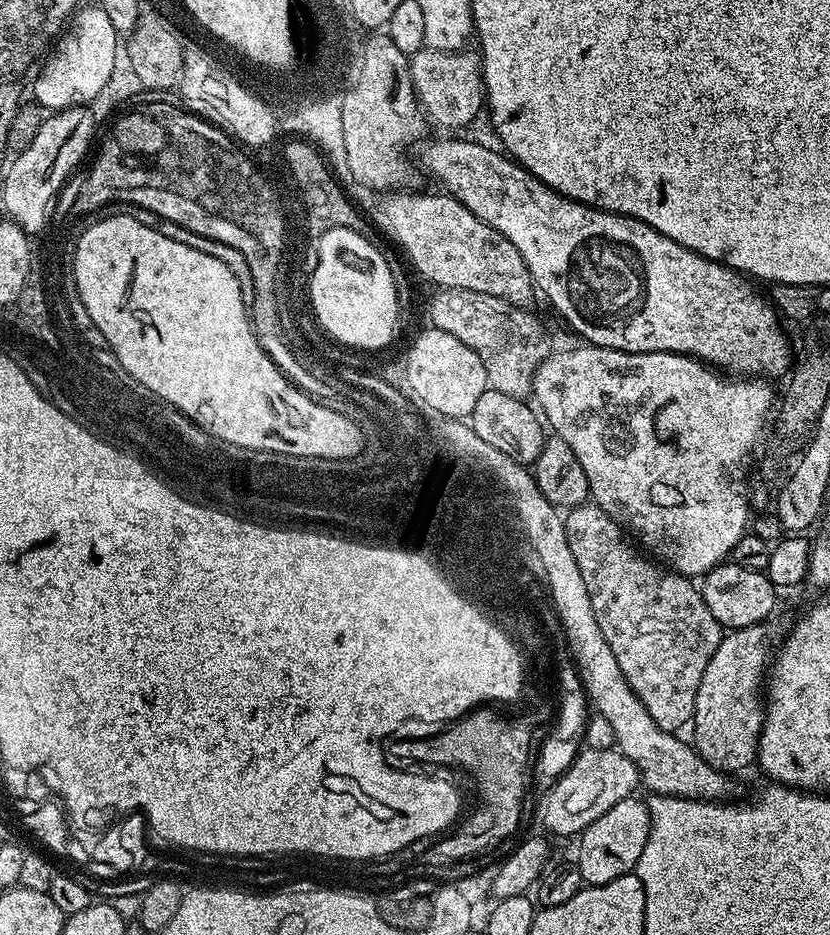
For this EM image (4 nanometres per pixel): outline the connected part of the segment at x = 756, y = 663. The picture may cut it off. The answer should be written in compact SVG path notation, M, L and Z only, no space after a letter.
M765 622L733 628L721 635L718 650L714 650L714 658L710 658L706 671L702 674L702 682L698 685L690 740L696 753L710 766L719 768L722 772L731 773L736 770L732 768L748 768L757 763L756 750L766 715L766 704L763 699L760 701L760 692L762 696L766 669L774 652L770 625L771 623Z

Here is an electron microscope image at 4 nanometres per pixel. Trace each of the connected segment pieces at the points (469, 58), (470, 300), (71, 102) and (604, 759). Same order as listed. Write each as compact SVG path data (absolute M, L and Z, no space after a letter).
M423 47L419 52L411 53L408 76L412 79L412 89L420 109L435 127L437 124L440 128L464 128L485 107L484 69L480 67L480 54L476 50L468 51L443 52Z
M440 288L433 292L427 323L438 330L446 330L446 334L454 334L458 342L470 346L470 350L482 358L491 391L527 397L538 366L550 355L548 332L540 325L534 311L473 290Z
M100 6L83 8L68 21L55 41L50 55L39 65L40 73L32 84L31 99L41 108L53 113L80 105L91 105L106 86L112 73L117 71L118 35L110 24L106 11Z
M585 747L573 759L572 765L557 778L556 784L546 792L544 800L544 824L560 836L572 836L589 828L610 806L633 795L641 783L640 772L615 747L594 750Z

